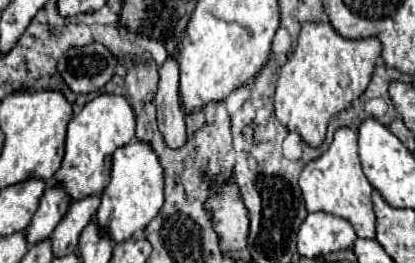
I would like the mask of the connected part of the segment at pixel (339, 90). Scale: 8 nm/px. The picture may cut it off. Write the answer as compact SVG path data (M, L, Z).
M305 23L301 27L297 47L281 67L275 89L275 115L287 131L297 131L309 147L319 147L325 139L329 121L351 107L351 103L367 89L381 41L377 37L345 39L329 23Z

